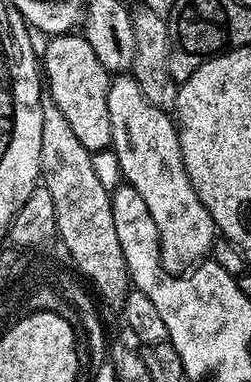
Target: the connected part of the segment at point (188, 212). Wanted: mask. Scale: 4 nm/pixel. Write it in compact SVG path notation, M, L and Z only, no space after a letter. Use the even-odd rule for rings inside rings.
M129 73L118 74L110 82L107 111L111 113L111 149L117 154L124 182L143 197L147 213L159 229L161 263L171 275L194 270L210 258L215 228L211 213L199 201L185 172L174 116L155 109Z

